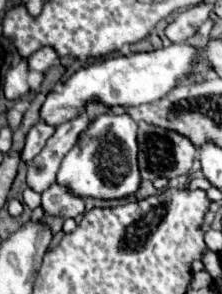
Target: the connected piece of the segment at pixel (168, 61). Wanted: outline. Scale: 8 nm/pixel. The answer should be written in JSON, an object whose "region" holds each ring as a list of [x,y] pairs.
{"region":[[[171,44],[169,48],[161,48],[155,52],[131,54],[131,56],[115,56],[109,60],[95,62],[79,72],[75,72],[65,84],[61,92],[51,92],[41,108],[41,120],[53,126],[59,126],[71,118],[75,118],[87,100],[101,100],[107,106],[137,106],[163,98],[169,90],[173,90],[175,80],[187,78],[187,70],[191,66],[193,48],[187,44]]]}

